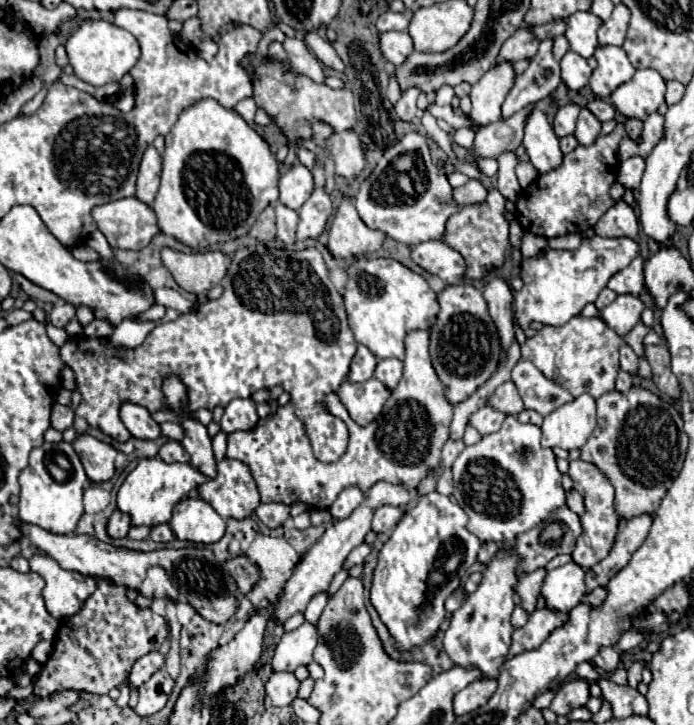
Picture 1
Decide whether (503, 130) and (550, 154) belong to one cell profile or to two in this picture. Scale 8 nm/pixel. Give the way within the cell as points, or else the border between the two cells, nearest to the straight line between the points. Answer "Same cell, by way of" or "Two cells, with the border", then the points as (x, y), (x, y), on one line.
Two cells, with the border (522, 143), (527, 118), (530, 118), (531, 112), (533, 112), (533, 110), (538, 107)

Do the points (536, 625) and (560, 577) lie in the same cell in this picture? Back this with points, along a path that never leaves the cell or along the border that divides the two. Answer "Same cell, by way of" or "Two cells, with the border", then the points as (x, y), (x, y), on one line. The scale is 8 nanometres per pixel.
Two cells, with the border (546, 607), (551, 607), (555, 610), (562, 610), (563, 612), (569, 613)

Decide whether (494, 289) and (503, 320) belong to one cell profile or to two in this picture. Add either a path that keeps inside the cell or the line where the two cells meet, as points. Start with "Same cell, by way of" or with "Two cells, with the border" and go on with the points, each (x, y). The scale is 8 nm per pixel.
Same cell, by way of (501, 312)

